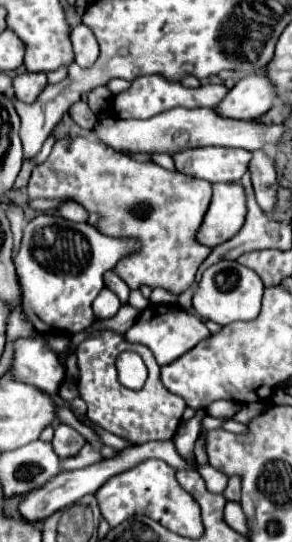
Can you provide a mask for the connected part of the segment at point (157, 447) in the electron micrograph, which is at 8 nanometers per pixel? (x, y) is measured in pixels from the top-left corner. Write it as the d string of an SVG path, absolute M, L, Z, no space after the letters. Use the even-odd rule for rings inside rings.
M150 440L148 444L140 444L140 446L134 444L134 446L128 446L128 448L120 450L114 458L104 458L104 460L100 460L100 464L90 464L88 468L82 468L82 470L62 470L62 472L60 472L58 476L54 476L44 488L38 488L38 490L30 492L30 494L22 500L22 504L20 504L20 514L22 514L26 520L30 520L32 524L34 524L34 522L40 522L40 520L52 516L54 512L58 512L58 510L62 510L62 508L66 508L66 506L72 506L72 504L74 504L76 500L80 500L82 496L94 494L96 488L100 488L106 480L110 480L112 476L116 476L116 474L120 474L120 472L126 472L128 468L140 464L142 460L148 460L148 458L160 458L160 460L164 460L170 468L174 468L174 470L198 468L196 462L186 460L186 458L176 450L176 446L174 446L172 440Z

